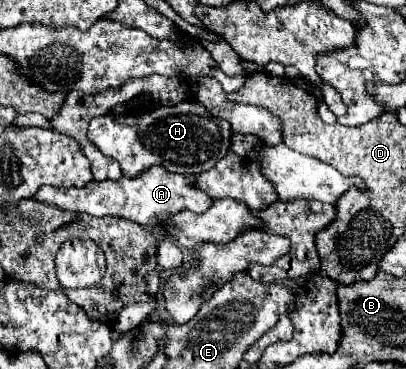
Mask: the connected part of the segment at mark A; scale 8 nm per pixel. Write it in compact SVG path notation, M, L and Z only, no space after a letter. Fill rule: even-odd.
M150 167L146 171L140 171L138 177L122 175L116 181L112 181L112 179L90 181L84 187L44 185L38 189L34 199L54 205L62 211L70 211L70 213L88 213L94 217L106 217L106 215L122 217L122 219L130 219L138 225L150 225L150 227L166 223L172 215L176 215L182 209L190 209L196 213L206 211L208 203L212 203L212 199L208 195L204 195L204 191L190 185L190 179L186 175L170 173L170 171L164 171L162 167Z

